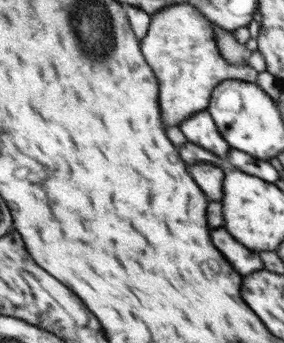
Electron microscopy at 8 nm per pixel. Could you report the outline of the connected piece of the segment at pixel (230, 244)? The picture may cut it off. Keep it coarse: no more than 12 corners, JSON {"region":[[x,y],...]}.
{"region":[[213,229],[213,245],[237,273],[263,269],[259,255],[237,243],[225,229]]}

